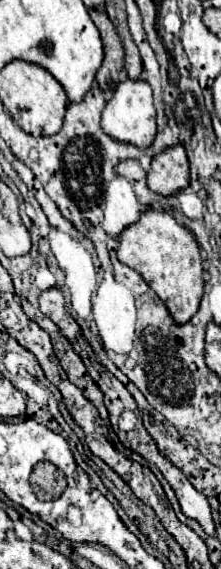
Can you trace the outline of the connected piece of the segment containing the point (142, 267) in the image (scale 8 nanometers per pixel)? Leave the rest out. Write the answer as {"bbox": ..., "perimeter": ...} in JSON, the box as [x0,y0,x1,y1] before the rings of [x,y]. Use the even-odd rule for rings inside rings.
{"bbox":[117,210,205,324],"perimeter":[[[163,210],[143,212],[139,222],[121,232],[117,258],[143,276],[149,288],[155,290],[157,296],[163,300],[175,324],[185,324],[195,316],[205,286],[203,262],[199,256],[195,236],[187,228],[177,224],[169,212]]]}

